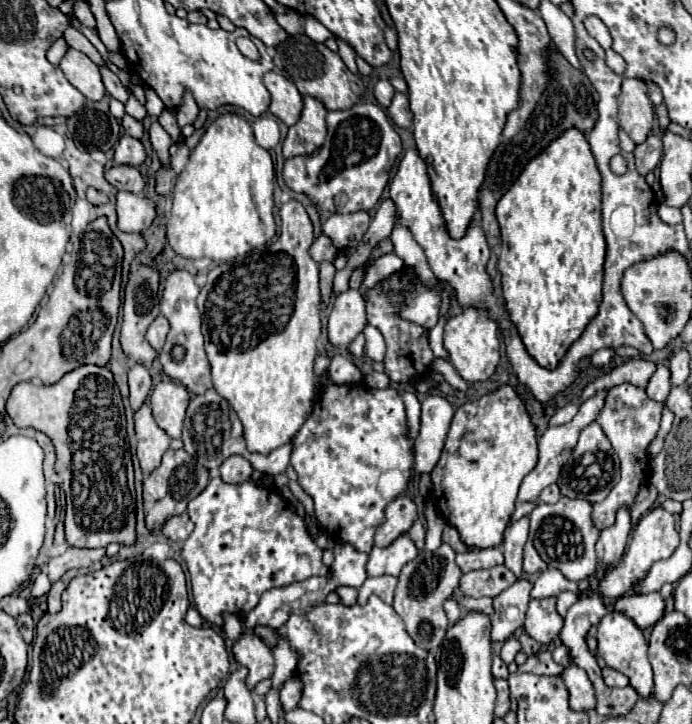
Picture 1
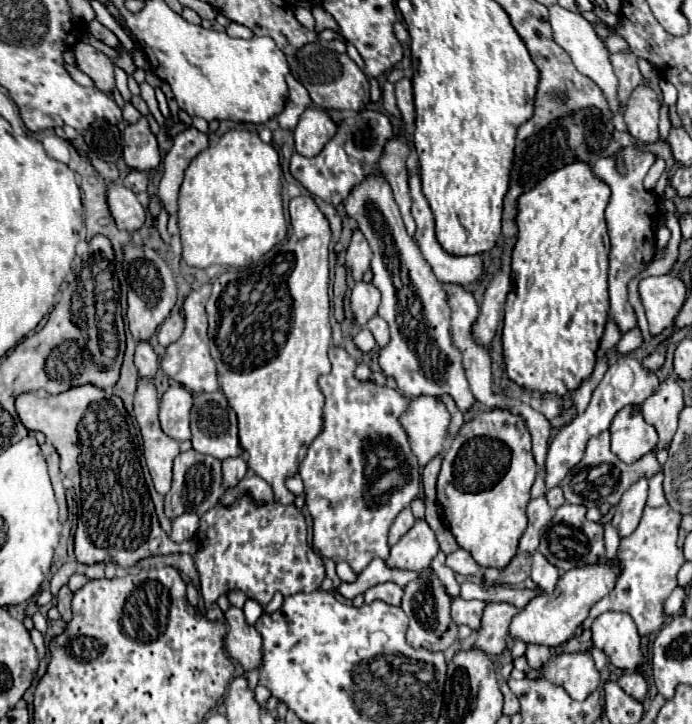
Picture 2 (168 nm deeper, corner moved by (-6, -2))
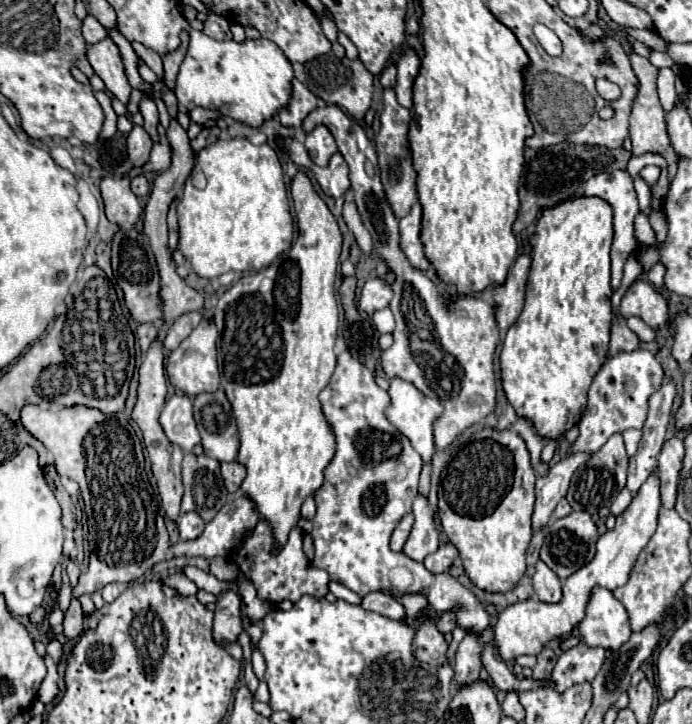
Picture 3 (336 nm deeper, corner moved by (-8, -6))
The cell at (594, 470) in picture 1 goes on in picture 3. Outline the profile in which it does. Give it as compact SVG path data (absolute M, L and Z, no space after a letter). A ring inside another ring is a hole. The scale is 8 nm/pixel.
M613 434L603 446L601 450L597 450L587 462L585 466L579 466L571 478L571 486L567 492L567 500L571 504L573 510L585 510L589 514L597 514L599 508L603 506L611 506L611 502L617 498L617 494L623 490L625 486L625 478L627 478L627 462L629 456L625 452L625 444L621 434Z

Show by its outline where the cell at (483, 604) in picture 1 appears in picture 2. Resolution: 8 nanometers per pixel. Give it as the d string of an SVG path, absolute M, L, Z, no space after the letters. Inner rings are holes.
M461 596L451 604L451 616L457 624L467 624L471 630L479 630L479 622L485 610L485 602L479 600L463 600Z

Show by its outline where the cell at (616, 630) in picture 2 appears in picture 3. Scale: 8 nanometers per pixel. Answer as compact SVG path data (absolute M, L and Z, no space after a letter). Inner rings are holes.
M601 586L591 590L585 618L577 628L585 644L611 650L617 650L631 636L629 618L623 604L613 596L611 590L605 590Z

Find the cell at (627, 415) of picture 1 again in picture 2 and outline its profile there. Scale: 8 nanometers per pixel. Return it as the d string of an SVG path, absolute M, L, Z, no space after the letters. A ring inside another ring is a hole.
M625 406L611 422L611 452L625 462L635 462L641 456L653 452L659 442L657 430L635 412L633 406Z

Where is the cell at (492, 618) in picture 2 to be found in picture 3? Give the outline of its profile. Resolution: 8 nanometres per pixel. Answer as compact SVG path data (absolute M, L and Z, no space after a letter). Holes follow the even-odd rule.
M493 628L485 630L481 636L465 636L459 642L459 650L457 650L455 666L453 666L455 688L463 688L467 684L473 684L479 678L479 672L483 668L479 654L489 640L493 640Z

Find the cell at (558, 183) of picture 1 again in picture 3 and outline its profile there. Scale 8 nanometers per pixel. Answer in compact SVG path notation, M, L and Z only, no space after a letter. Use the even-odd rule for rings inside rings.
M575 198L555 208L545 208L531 236L533 262L525 292L525 308L517 322L507 330L501 350L501 382L507 402L519 418L533 424L545 440L559 440L583 416L587 390L605 364L611 336L611 284L609 284L609 248L613 240L611 206L601 198Z

